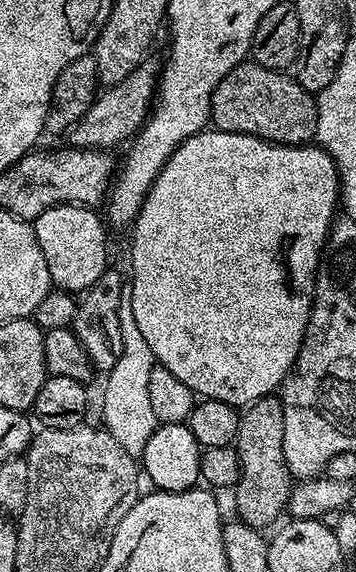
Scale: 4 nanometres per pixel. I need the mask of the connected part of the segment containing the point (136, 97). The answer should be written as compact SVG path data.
M143 63L120 83L103 88L95 96L88 111L74 126L68 130L68 138L75 150L105 149L113 150L113 145L129 142L134 134L142 128L152 109L152 102L156 97L156 69L149 63Z

